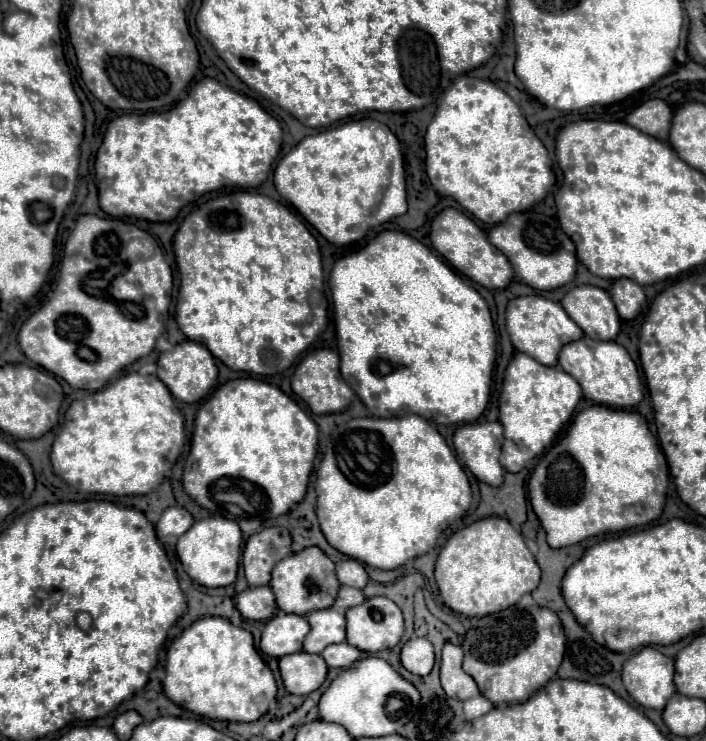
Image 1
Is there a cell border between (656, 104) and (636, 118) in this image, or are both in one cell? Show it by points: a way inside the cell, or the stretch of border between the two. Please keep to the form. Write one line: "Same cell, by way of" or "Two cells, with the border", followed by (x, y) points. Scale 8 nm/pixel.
Same cell, by way of (646, 112)

